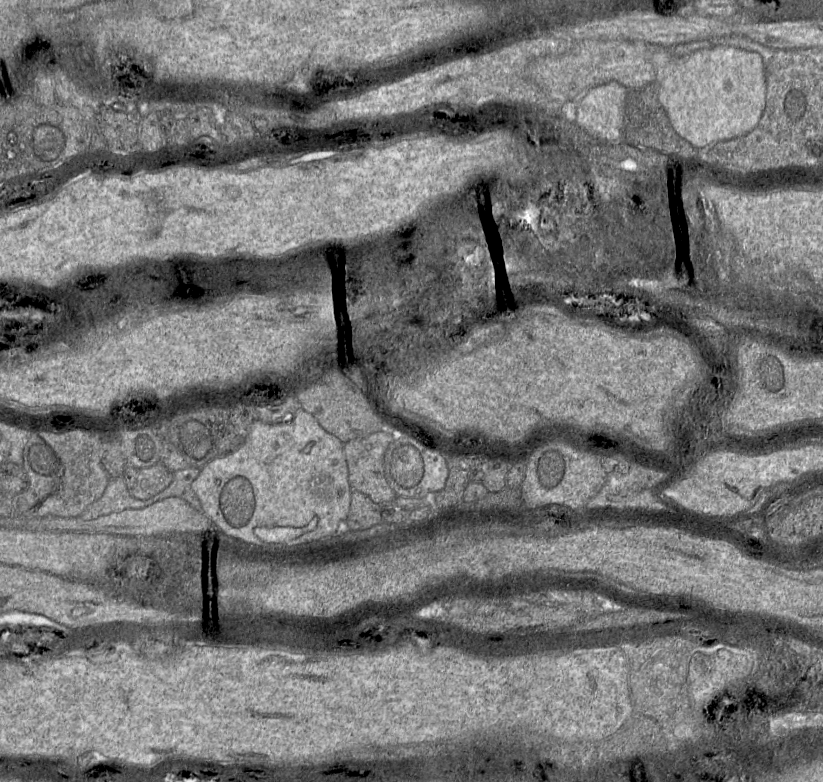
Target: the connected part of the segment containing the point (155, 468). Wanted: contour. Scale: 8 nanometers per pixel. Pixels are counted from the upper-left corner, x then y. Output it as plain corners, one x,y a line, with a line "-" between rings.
159,462
139,469
136,483
130,494
137,499
147,499
166,489
172,480
173,472

